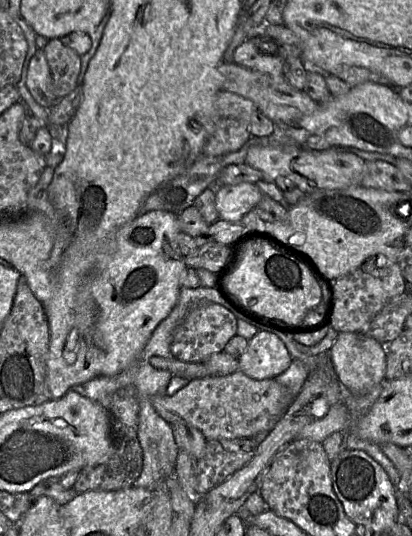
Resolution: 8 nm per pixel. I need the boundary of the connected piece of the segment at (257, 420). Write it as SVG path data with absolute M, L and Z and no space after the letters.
M238 370L227 376L190 380L174 395L152 397L155 411L169 424L185 421L202 432L207 441L264 437L280 420L294 398L274 378L256 380Z

